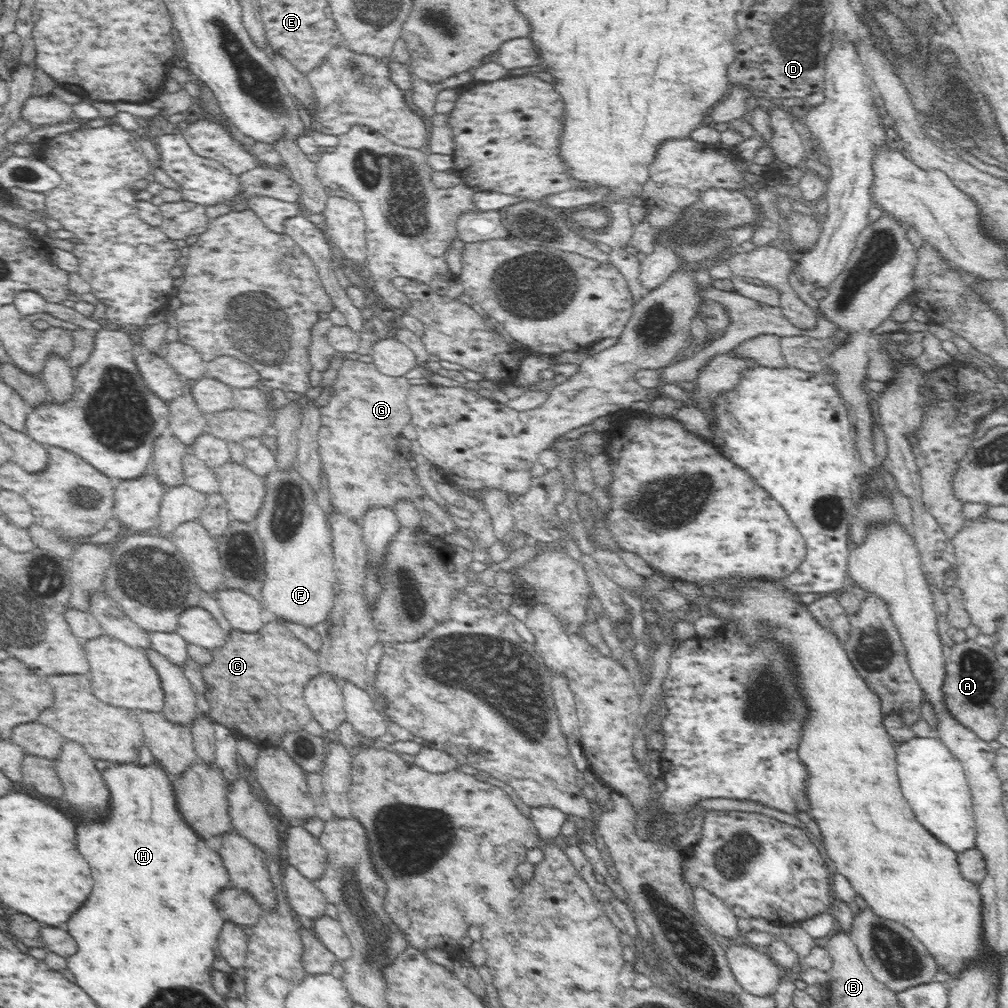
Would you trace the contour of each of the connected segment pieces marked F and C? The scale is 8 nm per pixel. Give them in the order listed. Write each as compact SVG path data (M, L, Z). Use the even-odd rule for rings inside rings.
M294 468L286 472L274 470L266 476L266 482L266 498L254 522L254 528L264 545L264 580L272 584L262 586L259 596L261 606L277 616L278 622L290 620L304 626L316 626L326 620L332 606L337 607L334 591L337 580L330 546L332 530L328 524L328 514L324 514L328 506L324 506L324 498L316 498L316 494L306 490L302 476ZM270 592L274 592L274 600L268 600L272 598Z
M270 621L264 624L258 632L246 633L236 628L232 629L225 640L225 644L211 651L211 663L200 665L203 681L208 690L213 690L205 696L209 699L211 709L208 716L213 718L215 723L226 726L229 730L236 727L236 734L248 739L253 743L273 742L281 743L289 731L304 729L312 713L304 700L304 684L320 672L318 656L310 652L288 628L284 628L278 622Z

